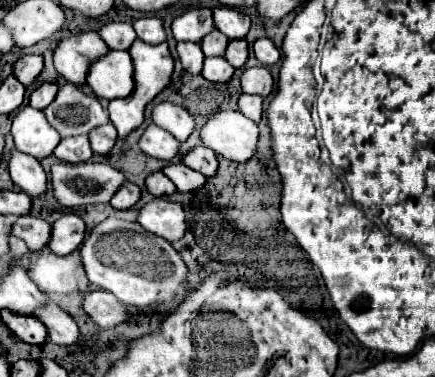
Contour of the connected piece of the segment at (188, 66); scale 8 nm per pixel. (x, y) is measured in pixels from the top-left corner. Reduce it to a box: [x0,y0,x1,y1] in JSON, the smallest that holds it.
[176,42,204,74]

